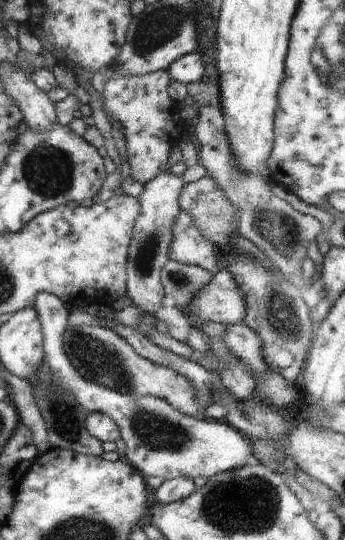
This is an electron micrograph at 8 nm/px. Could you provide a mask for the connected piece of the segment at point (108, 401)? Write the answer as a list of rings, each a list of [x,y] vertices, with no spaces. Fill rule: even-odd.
[[[39,292],[34,307],[44,335],[44,363],[52,371],[56,383],[73,392],[79,405],[82,405],[89,414],[99,412],[111,417],[126,445],[122,458],[145,478],[151,476],[163,477],[165,480],[181,476],[210,478],[215,474],[256,462],[253,459],[252,439],[225,420],[198,420],[173,409],[173,406],[164,399],[153,396],[134,398],[131,394],[107,389],[81,377],[67,359],[63,349],[63,334],[68,326],[69,315],[64,303],[52,293]]]

